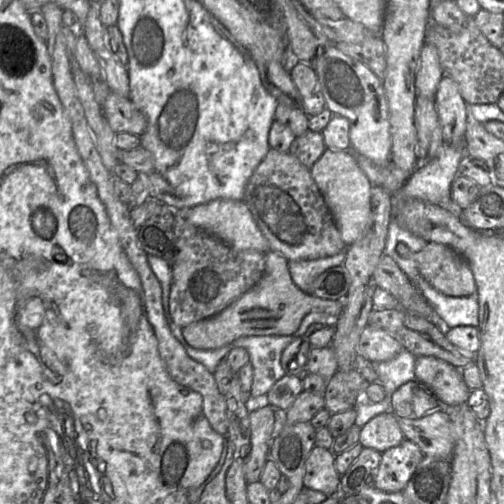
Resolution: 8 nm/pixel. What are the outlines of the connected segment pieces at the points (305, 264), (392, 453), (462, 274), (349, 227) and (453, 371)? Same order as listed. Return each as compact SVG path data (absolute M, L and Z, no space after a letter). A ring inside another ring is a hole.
M346 250L332 256L311 260L290 260L288 268L293 282L304 292L310 293L314 279L325 270L343 265Z
M409 439L381 453L374 487L383 492L402 492L425 455Z
M428 243L415 254L423 278L439 292L449 296L477 294L475 279L467 260L453 248Z
M326 148L310 168L310 173L323 195L343 242L350 246L363 234L371 214L371 184L367 176L356 162L351 149Z
M421 355L416 358L416 379L447 405L465 404L470 396L471 390L466 385L461 370L435 356Z

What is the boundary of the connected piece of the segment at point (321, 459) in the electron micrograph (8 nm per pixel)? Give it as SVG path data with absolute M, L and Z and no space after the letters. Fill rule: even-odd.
M314 446L305 463L304 488L323 492L328 497L340 494L341 475L331 449Z

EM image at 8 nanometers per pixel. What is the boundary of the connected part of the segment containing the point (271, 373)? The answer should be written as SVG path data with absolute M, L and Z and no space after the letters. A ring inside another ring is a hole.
M310 312L307 315L304 316L304 318L302 319L299 327L297 328L297 330L292 333L292 334L288 334L288 335L277 335L277 334L273 334L273 335L252 335L252 336L244 336L244 337L240 337L236 340L234 340L233 342L231 342L229 345L231 345L231 349L229 349L226 353L225 356L233 349L233 348L237 348L237 347L242 347L245 348L249 354L249 362L252 364L253 366L253 381L252 381L252 387L251 387L251 391L249 394L249 397L258 397L261 396L263 394L266 394L270 388L273 386L273 384L278 381L281 377L283 377L286 373L288 373L287 368L285 368L285 366L282 363L282 353L284 351L284 349L287 347L287 345L289 345L292 341L294 341L297 337L303 336L306 332L306 330L308 329L308 327L314 323L321 323L323 321L331 321L331 320L335 320L333 318L330 318L329 316L327 316L325 313L323 312Z

